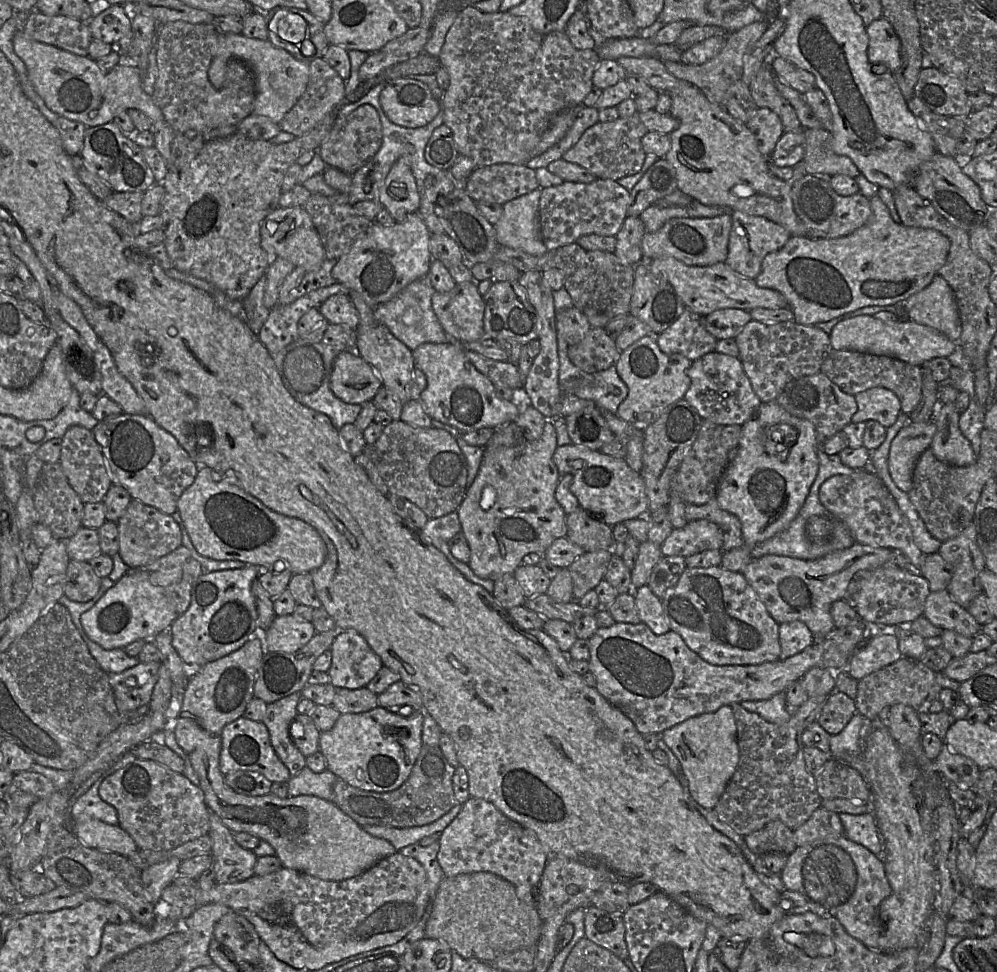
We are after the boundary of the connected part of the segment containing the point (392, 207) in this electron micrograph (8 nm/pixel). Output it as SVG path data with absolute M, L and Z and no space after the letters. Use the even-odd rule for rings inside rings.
M399 158L391 167L383 185L380 187L378 202L390 212L396 222L405 222L409 214L418 212L420 201L421 195L413 172L405 158Z

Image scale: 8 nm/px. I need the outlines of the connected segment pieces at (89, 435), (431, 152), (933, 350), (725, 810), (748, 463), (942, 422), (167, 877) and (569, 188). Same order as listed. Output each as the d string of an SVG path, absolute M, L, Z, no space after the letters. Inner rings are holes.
M82 426L70 427L62 437L59 463L71 487L84 503L102 502L112 481L105 457L92 430Z
M444 123L437 127L425 148L425 159L440 170L450 169L459 156L453 131Z
M870 315L855 316L838 322L829 336L834 350L889 356L917 366L922 366L933 358L948 357L956 348L955 342L933 327L910 319L886 323Z
M822 695L809 698L784 724L768 722L760 715L743 708L740 703L730 705L737 726L739 762L714 811L718 819L730 826L737 834L746 836L774 820L783 822L794 831L805 823L816 809L821 807L822 799L817 792L814 776L807 771L805 766L803 757L805 746L801 737L806 727L817 720L827 697L828 695Z
M775 400L762 402L757 413L741 426L741 435L736 456L730 460L723 472L716 492L716 500L720 507L736 515L742 524L744 544L738 548L723 551L721 566L725 569L742 573L752 561L753 548L787 529L798 515L819 470L816 455L818 442L816 429L807 419L795 417L782 408ZM790 429L797 430L795 441L787 440Z
M954 403L939 404L939 408L933 411L936 432L929 448L942 462L969 466L977 462L978 456L959 428L959 417Z
M177 857L152 865L142 871L142 883L147 899L158 904L162 892L168 887L178 875L182 861Z
M597 178L591 183L564 181L561 185L543 188L540 198L540 235L547 250L577 243L577 240L589 234L616 236L627 217L630 204L630 191L616 180Z

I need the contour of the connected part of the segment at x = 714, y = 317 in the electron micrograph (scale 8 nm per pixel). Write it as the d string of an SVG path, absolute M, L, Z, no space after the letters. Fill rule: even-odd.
M736 308L719 309L702 319L707 331L718 340L735 339L743 327L753 320L748 311Z

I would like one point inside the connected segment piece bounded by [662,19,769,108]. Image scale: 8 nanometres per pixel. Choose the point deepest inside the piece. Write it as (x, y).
(713, 78)

